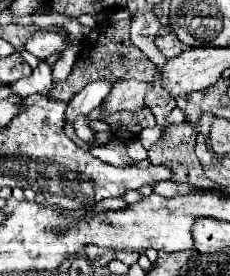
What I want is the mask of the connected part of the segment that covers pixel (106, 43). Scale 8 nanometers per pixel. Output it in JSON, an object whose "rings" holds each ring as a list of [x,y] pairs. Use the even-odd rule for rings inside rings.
{"rings":[[[125,19],[125,21],[103,21],[97,29],[93,29],[89,33],[89,37],[83,41],[81,53],[79,53],[69,77],[65,81],[53,81],[53,87],[47,93],[47,97],[69,101],[71,97],[75,97],[75,93],[79,93],[79,89],[83,89],[83,85],[99,79],[99,77],[111,77],[113,83],[119,79],[153,81],[157,75],[157,65],[149,57],[145,57],[145,53],[139,47],[135,47],[131,43],[129,25],[131,25],[129,19]]]}

